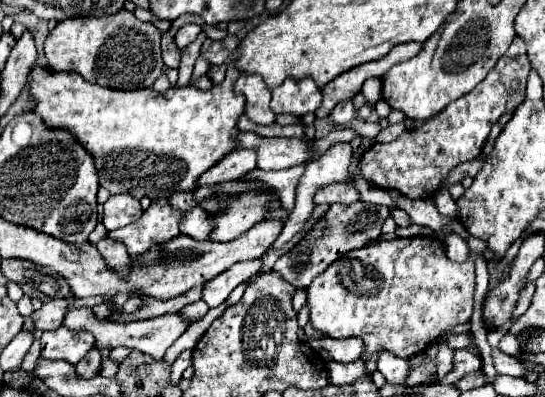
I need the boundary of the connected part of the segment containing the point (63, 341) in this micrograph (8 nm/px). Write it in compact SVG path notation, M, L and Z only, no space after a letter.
M60 325L54 331L42 333L42 357L78 363L94 347L94 337L88 331L70 331Z

